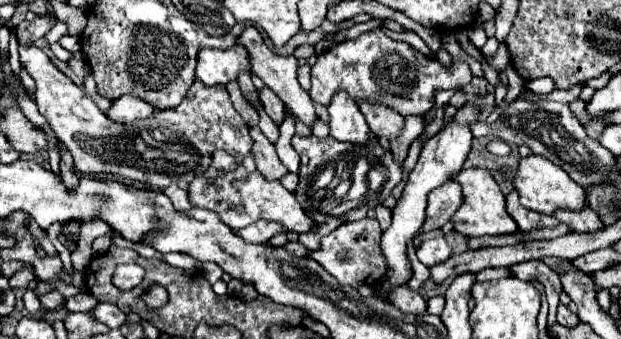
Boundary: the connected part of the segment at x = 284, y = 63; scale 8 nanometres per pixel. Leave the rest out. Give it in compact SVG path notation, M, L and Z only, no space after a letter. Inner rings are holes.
M249 25L249 27L243 29L243 33L237 37L237 45L243 45L243 47L247 49L247 53L249 53L251 75L261 77L261 81L263 81L271 91L277 93L277 97L293 111L295 117L299 117L305 125L313 125L313 121L315 121L317 115L315 115L315 107L313 107L313 101L311 101L309 93L303 91L301 85L299 85L299 81L297 81L297 59L295 59L293 55L277 55L277 53L273 53L273 51L263 43L261 33L259 33L253 25Z

